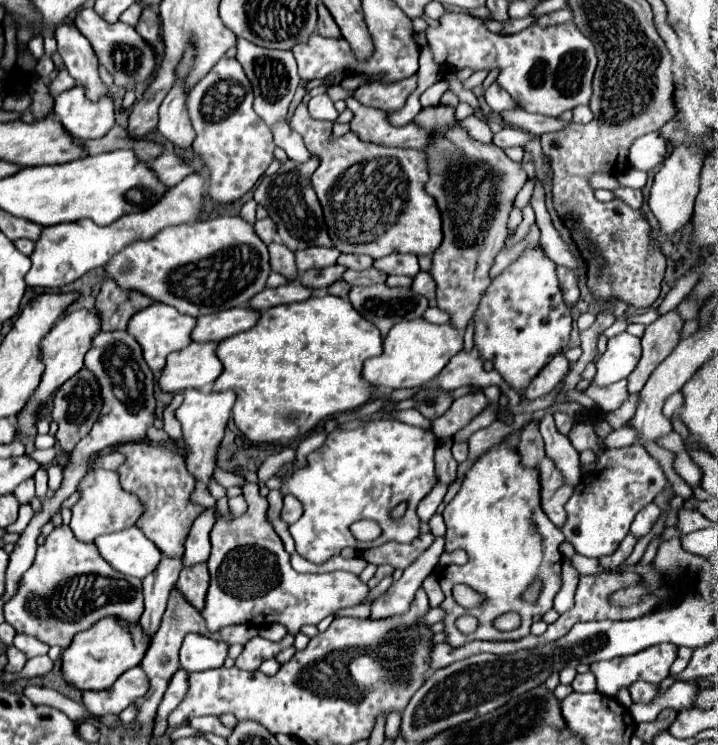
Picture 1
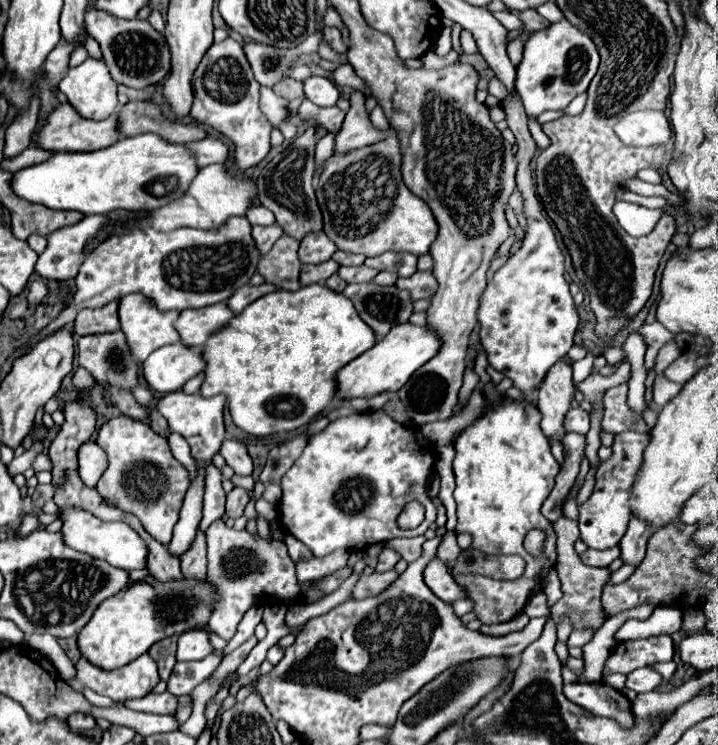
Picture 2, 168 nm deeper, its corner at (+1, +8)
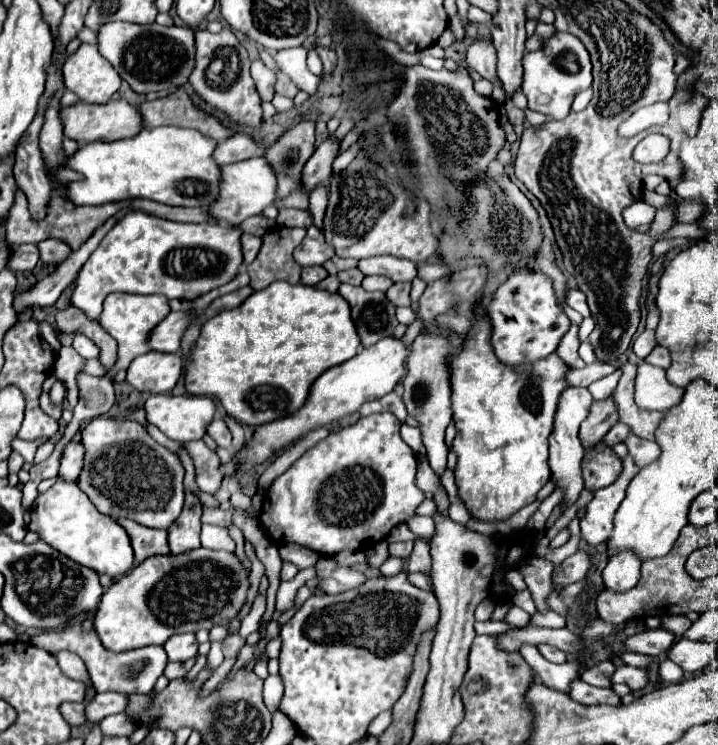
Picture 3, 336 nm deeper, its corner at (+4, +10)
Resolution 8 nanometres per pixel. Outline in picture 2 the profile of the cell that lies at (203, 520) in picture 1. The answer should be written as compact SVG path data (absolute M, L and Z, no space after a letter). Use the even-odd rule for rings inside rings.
M207 464L205 468L205 496L203 496L203 518L199 528L207 530L213 520L219 520L225 514L225 492L221 486L221 470L215 464Z

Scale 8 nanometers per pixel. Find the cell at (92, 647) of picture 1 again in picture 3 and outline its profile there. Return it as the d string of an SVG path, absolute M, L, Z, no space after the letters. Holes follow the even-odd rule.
M200 548L180 556L170 554L166 558L148 558L148 562L142 562L136 568L132 568L102 594L102 602L94 616L94 630L104 648L112 652L126 652L142 646L164 644L174 634L198 632L202 628L210 630L216 624L216 618L218 626L226 624L240 612L246 600L246 590L248 590L248 574L242 570L236 554Z

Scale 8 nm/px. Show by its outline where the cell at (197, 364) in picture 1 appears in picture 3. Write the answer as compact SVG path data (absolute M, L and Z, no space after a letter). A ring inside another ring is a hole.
M152 350L132 362L132 366L128 368L126 382L138 392L170 392L182 376L182 370L184 364L180 354Z

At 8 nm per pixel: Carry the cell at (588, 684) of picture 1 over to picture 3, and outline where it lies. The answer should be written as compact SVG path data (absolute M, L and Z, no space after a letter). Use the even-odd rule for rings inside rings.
M542 644L542 646L538 646L538 650L540 650L540 654L542 654L546 660L550 660L550 662L556 662L556 664L562 664L562 662L566 662L566 660L568 660L568 654L566 654L566 652L562 652L562 650L556 650L556 648L548 646L548 644Z

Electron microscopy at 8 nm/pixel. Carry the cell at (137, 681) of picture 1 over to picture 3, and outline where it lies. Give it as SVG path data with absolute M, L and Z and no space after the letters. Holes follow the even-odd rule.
M80 624L68 626L68 630L50 630L48 634L38 634L32 638L34 646L42 648L42 640L54 640L54 648L56 650L70 650L76 652L90 674L90 680L96 688L96 692L122 692L122 694L148 694L156 680L162 676L164 666L166 666L166 654L162 646L144 646L144 648L136 648L132 652L124 652L124 654L112 654L108 650L104 650L104 646L100 644L100 640L96 638L96 632L90 630L88 634L82 634Z

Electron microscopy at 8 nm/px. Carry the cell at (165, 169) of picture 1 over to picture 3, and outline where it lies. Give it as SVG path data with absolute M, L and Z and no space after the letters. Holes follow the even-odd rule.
M236 134L236 136L230 136L228 140L224 140L216 146L214 160L222 166L222 164L234 164L234 162L240 162L240 160L262 156L262 154L264 154L262 144L254 142L246 134Z

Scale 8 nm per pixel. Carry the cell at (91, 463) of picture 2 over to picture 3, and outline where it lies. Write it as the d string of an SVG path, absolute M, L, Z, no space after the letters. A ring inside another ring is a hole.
M70 442L60 458L60 476L76 482L82 468L84 468L84 446L82 442Z

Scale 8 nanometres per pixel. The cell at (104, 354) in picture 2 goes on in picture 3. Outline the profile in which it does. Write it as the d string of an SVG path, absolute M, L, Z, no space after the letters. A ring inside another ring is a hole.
M76 334L74 342L72 342L72 348L74 348L82 358L100 358L100 348L98 348L90 338L86 338L84 334Z

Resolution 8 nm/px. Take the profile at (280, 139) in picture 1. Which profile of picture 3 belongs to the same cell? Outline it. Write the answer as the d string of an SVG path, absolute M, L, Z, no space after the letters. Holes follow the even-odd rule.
M254 60L252 62L252 78L254 78L256 90L258 90L260 98L262 98L262 102L272 102L276 74L272 70L268 70L262 60Z

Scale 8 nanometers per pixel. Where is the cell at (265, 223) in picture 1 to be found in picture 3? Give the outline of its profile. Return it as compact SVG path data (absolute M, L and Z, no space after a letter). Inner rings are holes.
M242 234L242 252L244 252L246 264L250 264L256 258L260 248L262 248L262 238L258 238L254 234Z

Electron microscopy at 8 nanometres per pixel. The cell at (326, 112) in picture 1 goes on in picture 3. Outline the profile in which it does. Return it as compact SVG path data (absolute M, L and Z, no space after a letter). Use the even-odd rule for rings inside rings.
M300 46L300 48L288 48L288 50L280 50L274 60L278 62L280 70L286 72L296 84L300 90L308 92L310 96L314 96L318 92L318 84L320 84L320 78L314 76L308 66L306 66L306 50Z

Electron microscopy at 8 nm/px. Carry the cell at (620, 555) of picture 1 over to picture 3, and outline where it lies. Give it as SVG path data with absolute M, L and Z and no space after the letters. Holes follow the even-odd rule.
M578 550L576 554L572 554L570 558L566 558L560 564L560 568L552 576L552 582L554 584L562 584L562 586L578 582L578 580L582 580L586 576L586 572L590 570L590 566L592 566L590 554L584 552L584 550Z

